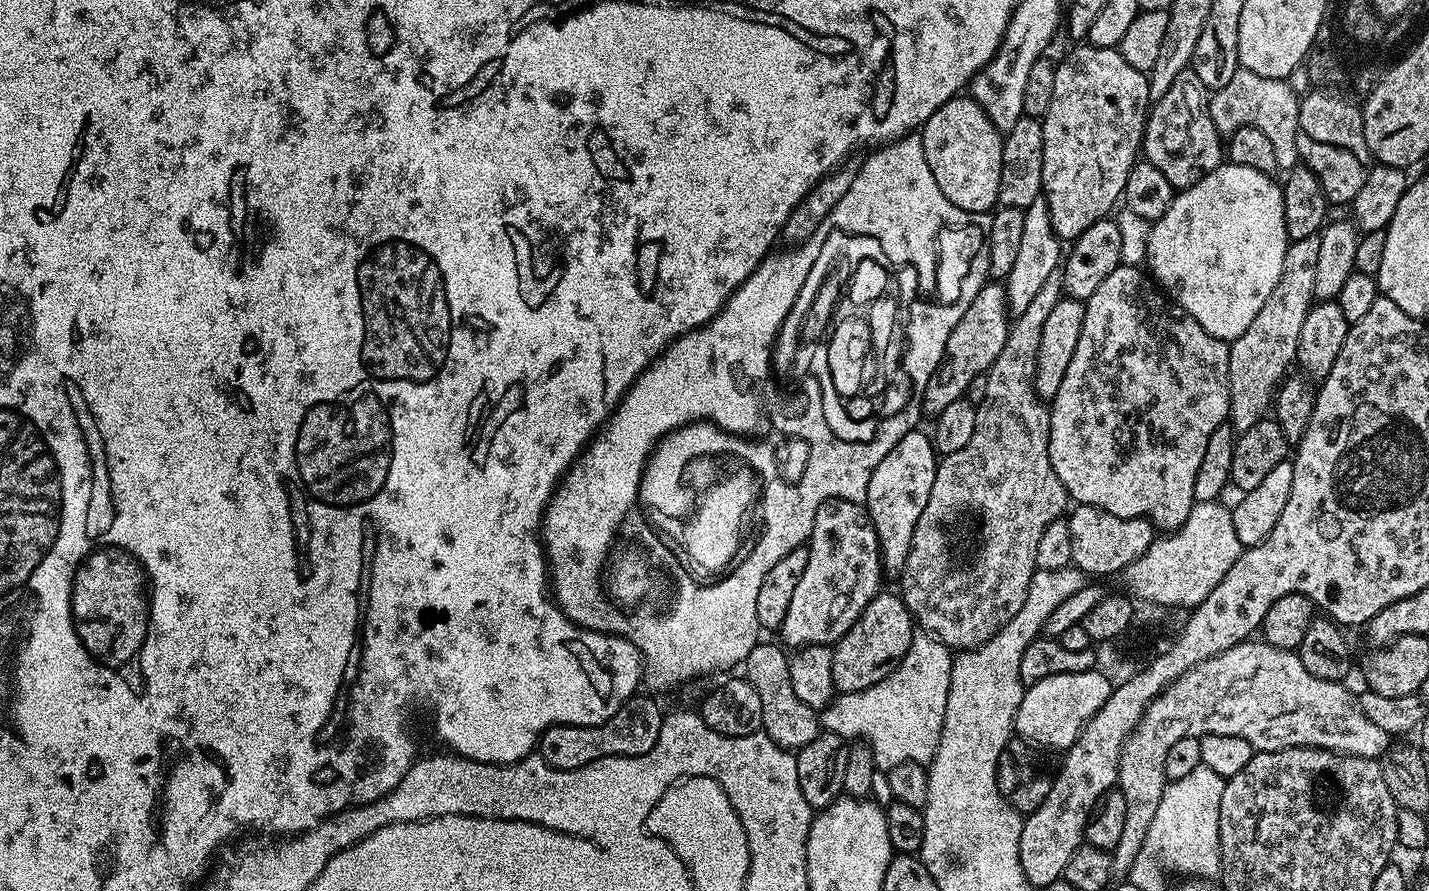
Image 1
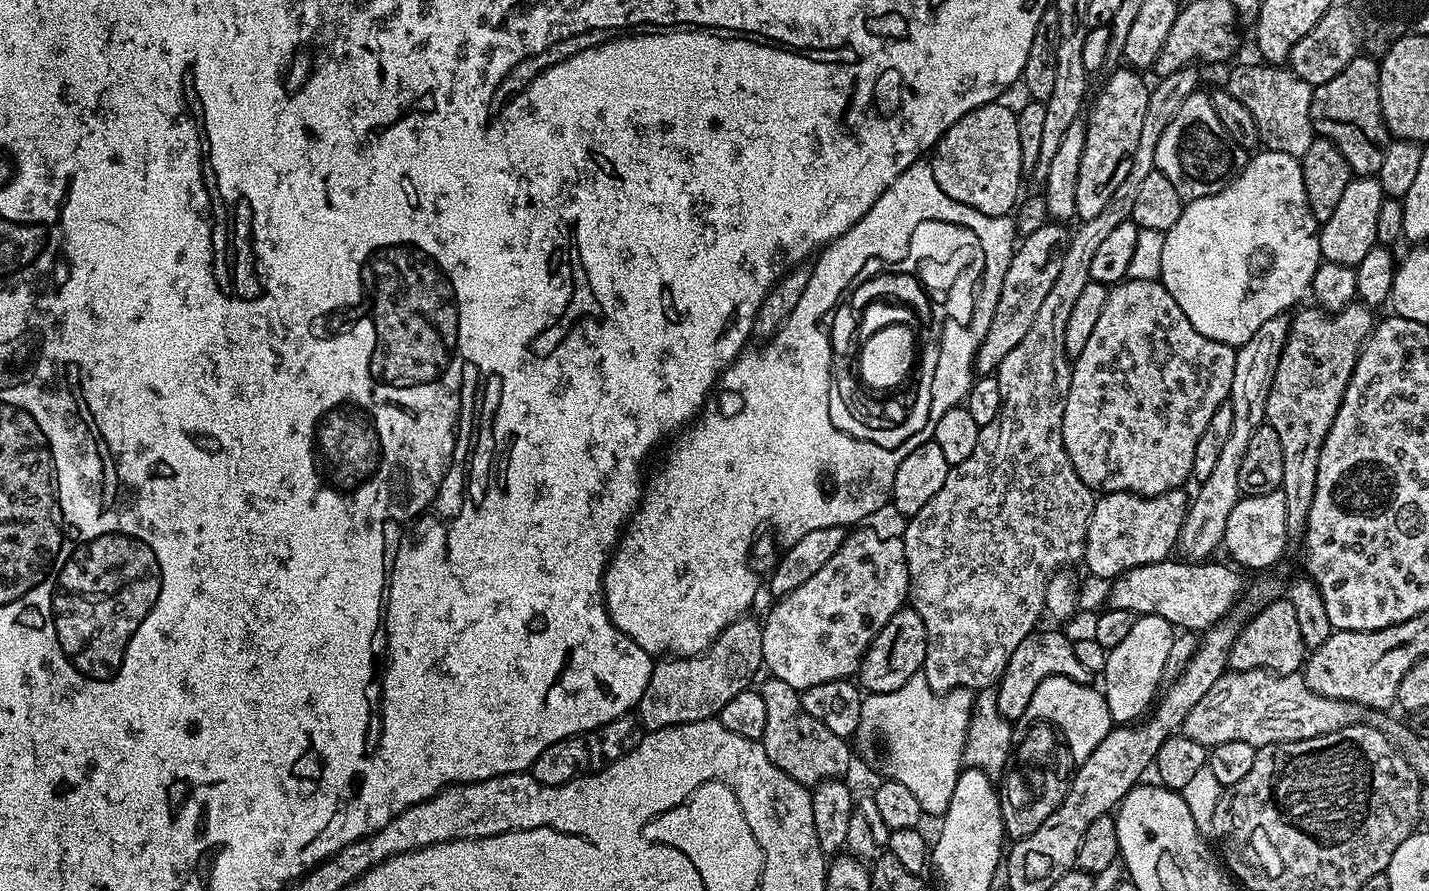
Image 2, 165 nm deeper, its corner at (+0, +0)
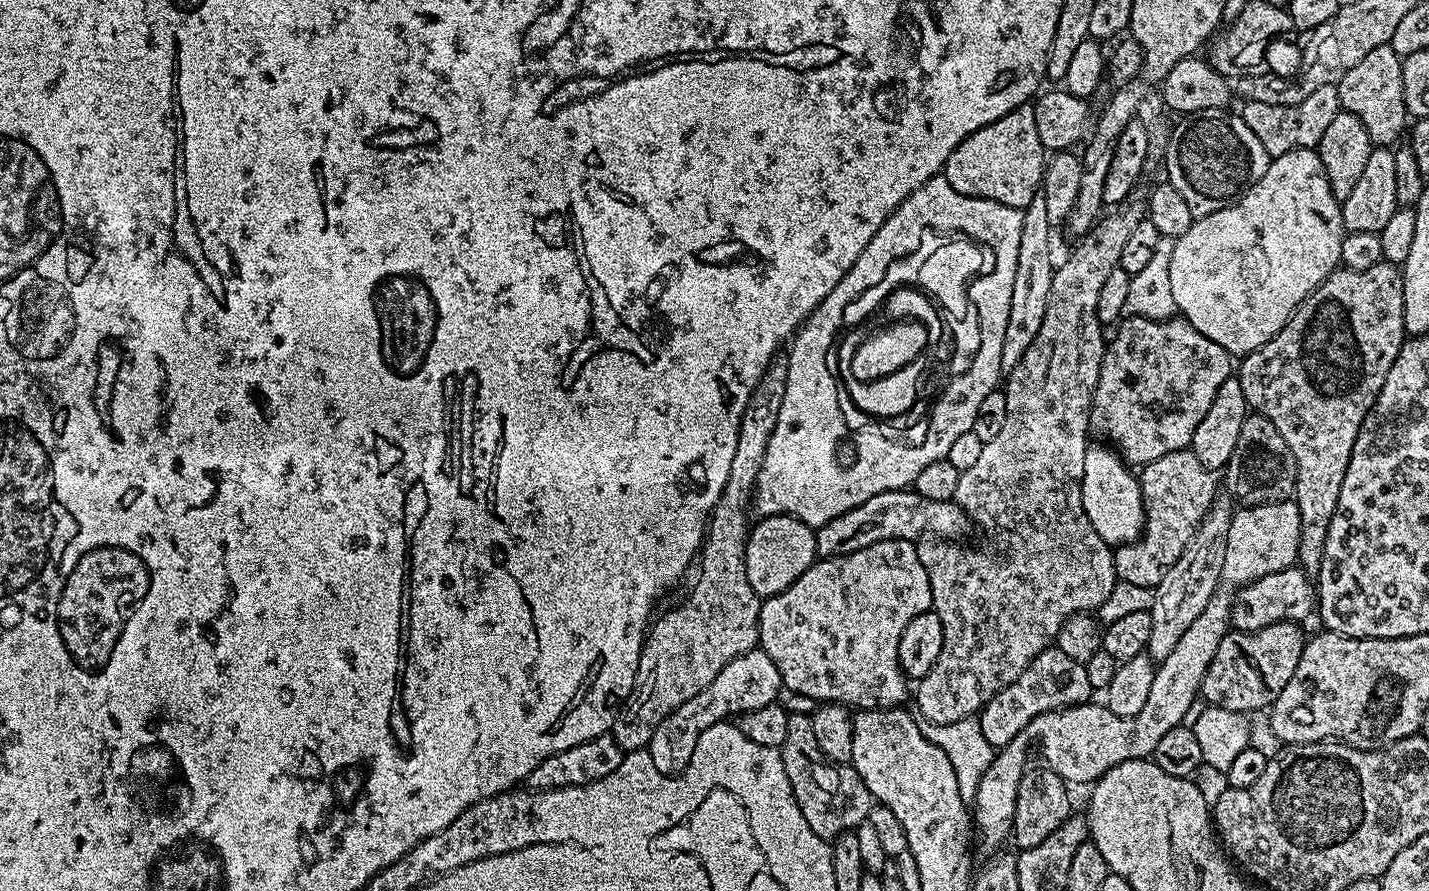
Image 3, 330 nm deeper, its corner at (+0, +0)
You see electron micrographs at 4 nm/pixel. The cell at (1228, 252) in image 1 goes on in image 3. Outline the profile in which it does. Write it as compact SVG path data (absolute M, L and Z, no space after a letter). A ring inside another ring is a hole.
M1299 148L1290 150L1286 154L1269 159L1266 174L1258 182L1245 188L1244 193L1222 210L1214 210L1210 214L1193 219L1190 230L1186 234L1175 237L1176 245L1170 254L1170 290L1174 290L1174 302L1177 313L1183 319L1189 320L1210 342L1218 342L1233 357L1243 358L1248 353L1258 350L1294 314L1294 310L1307 298L1317 286L1324 281L1335 268L1341 267L1340 255L1342 254L1342 238L1344 237L1344 223L1342 222L1341 201L1334 198L1334 190L1330 190L1330 182L1326 178L1326 170L1322 166L1322 158L1316 148Z

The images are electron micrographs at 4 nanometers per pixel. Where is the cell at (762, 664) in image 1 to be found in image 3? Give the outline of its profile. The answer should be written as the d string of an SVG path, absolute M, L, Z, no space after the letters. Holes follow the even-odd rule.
M791 713L786 722L786 742L780 749L784 773L790 777L794 798L798 798L798 810L810 822L810 830L826 842L832 842L844 832L855 830L867 821L873 806L870 790L862 782L851 763L834 764L825 758L814 738L811 715Z

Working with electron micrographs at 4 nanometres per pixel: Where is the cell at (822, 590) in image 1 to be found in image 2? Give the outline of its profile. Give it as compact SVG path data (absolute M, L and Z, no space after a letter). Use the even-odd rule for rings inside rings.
M860 526L849 531L842 546L807 582L802 582L798 590L775 601L772 613L762 620L762 654L764 668L775 679L787 682L797 690L810 686L820 686L822 682L847 680L860 671L860 663L878 630L894 618L896 611L905 607L908 600L908 567L904 541L899 535L883 536L872 528Z

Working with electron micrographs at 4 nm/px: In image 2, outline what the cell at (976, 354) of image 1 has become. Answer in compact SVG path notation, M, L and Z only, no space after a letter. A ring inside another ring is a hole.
M1047 222L1040 230L1019 241L1012 253L1012 261L1006 270L1006 278L1002 278L1002 294L998 298L998 306L994 306L994 318L990 318L990 330L986 330L986 338L976 351L975 371L980 374L992 374L1000 367L1002 358L1026 338L1030 325L1038 314L1038 309L1050 294L1050 286L1054 286L1054 278L1058 278L1058 270L1062 270L1062 258L1068 249L1070 232L1063 223Z

